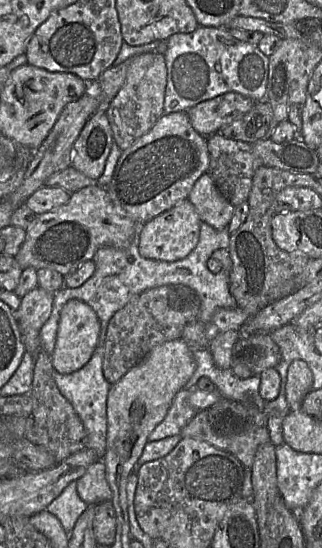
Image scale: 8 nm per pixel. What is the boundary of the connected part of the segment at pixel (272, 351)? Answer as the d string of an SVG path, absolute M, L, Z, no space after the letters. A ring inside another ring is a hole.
M269 332L244 333L236 342L232 370L239 378L248 378L274 368L280 359L280 348Z

